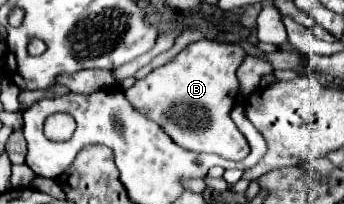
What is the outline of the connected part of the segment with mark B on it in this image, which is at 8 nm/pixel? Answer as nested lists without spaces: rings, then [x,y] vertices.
[[[208,39],[194,41],[182,49],[172,63],[138,79],[134,87],[126,91],[126,97],[136,109],[156,121],[178,145],[190,151],[216,153],[224,159],[240,161],[248,155],[250,147],[232,123],[230,111],[238,95],[236,69],[244,55],[246,51],[234,43],[216,43]]]

